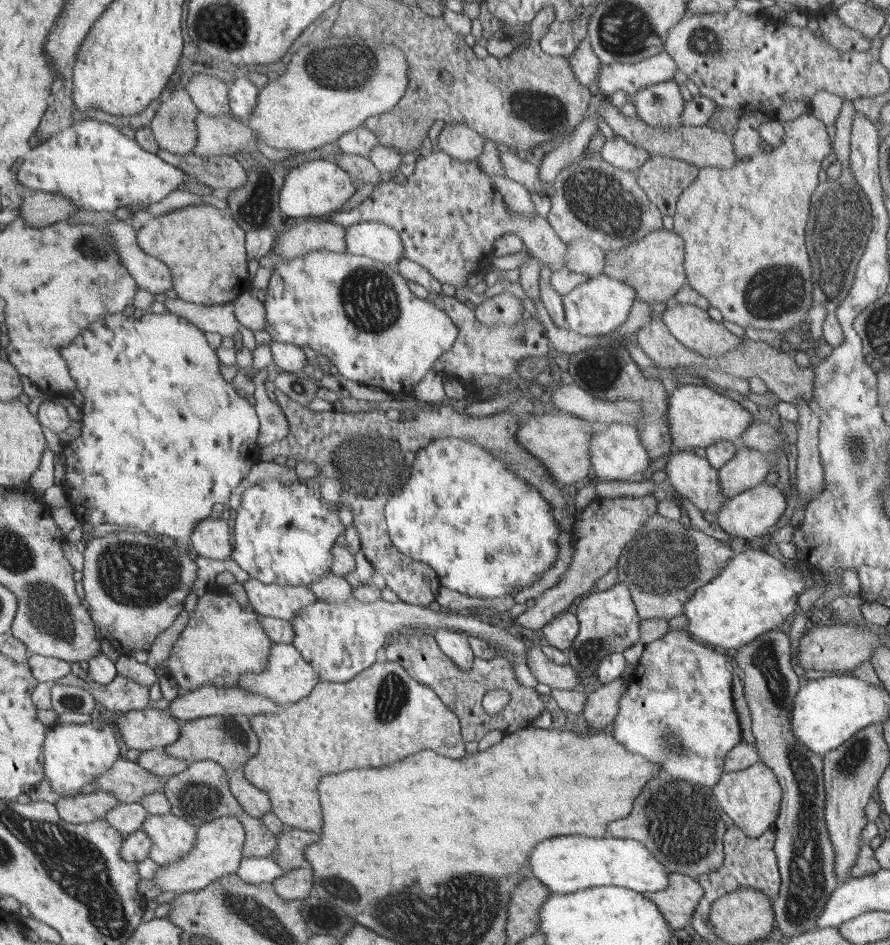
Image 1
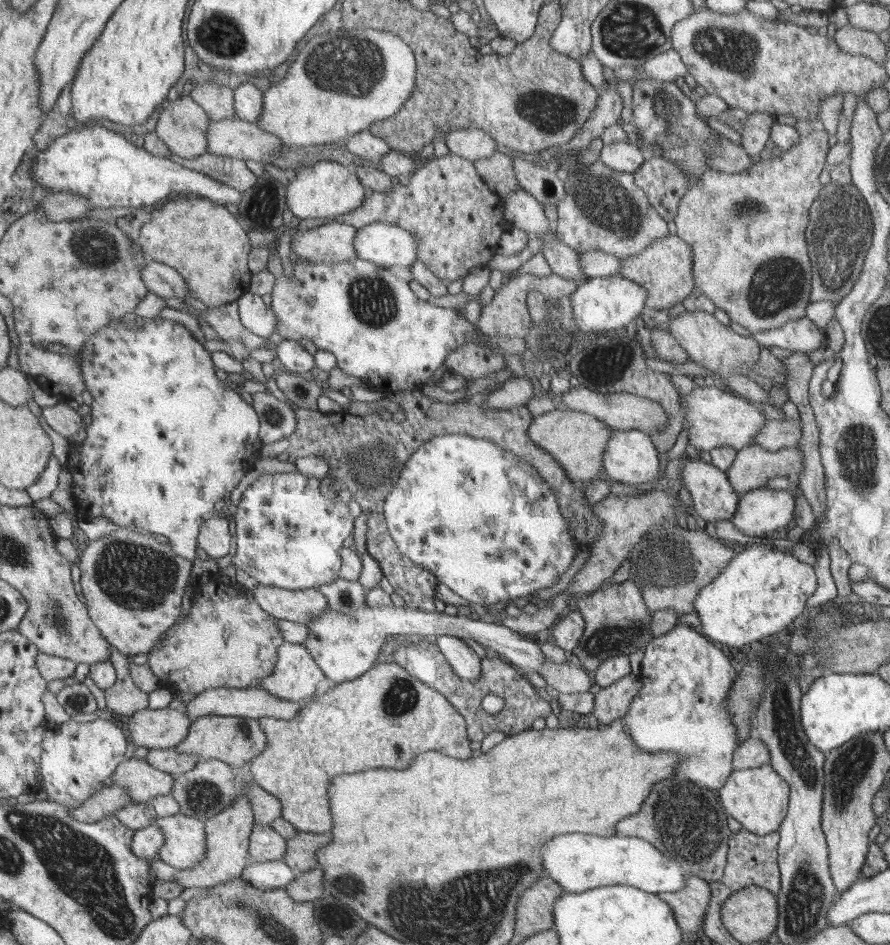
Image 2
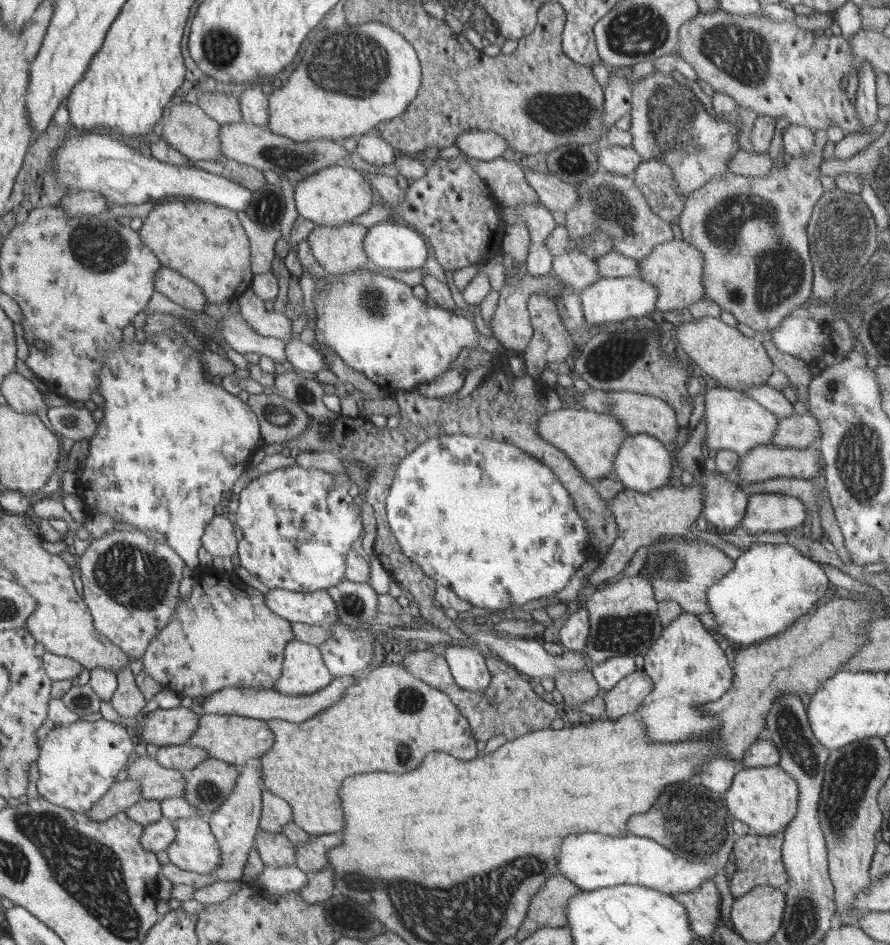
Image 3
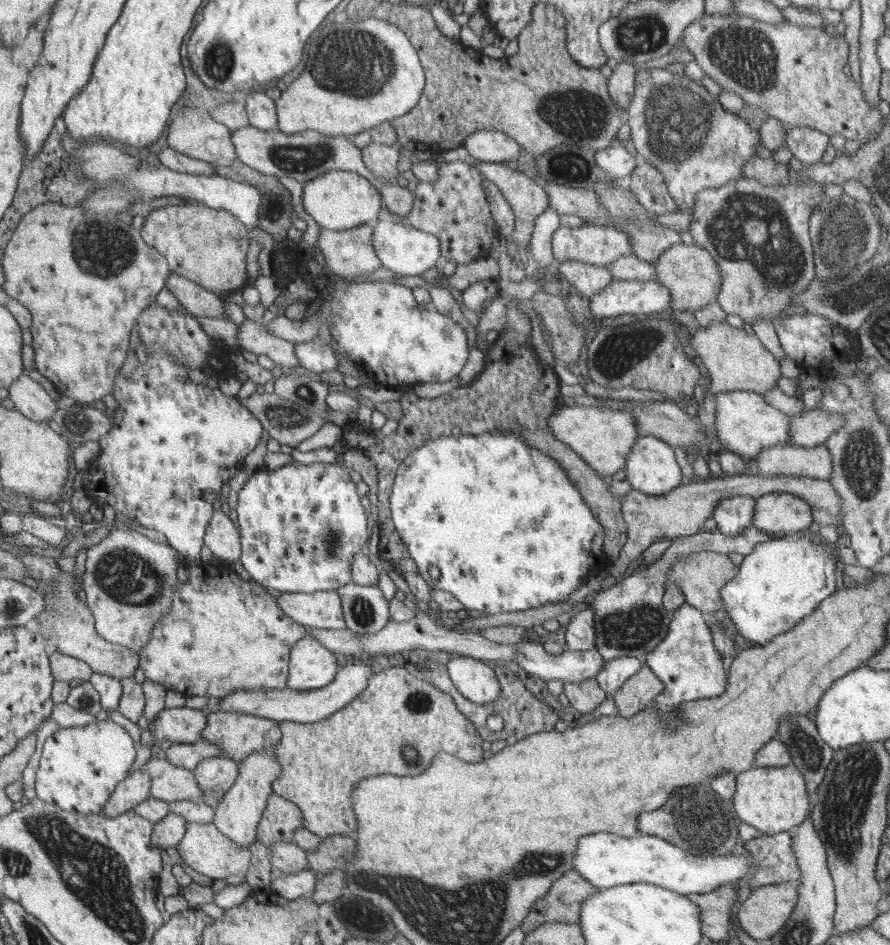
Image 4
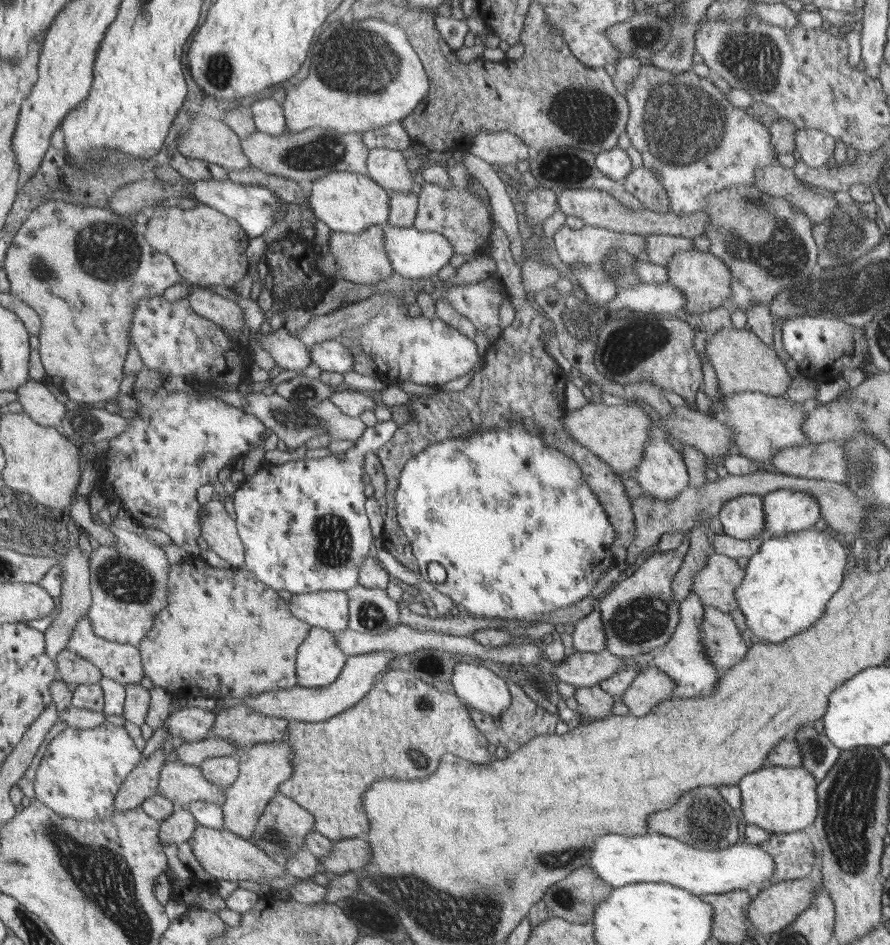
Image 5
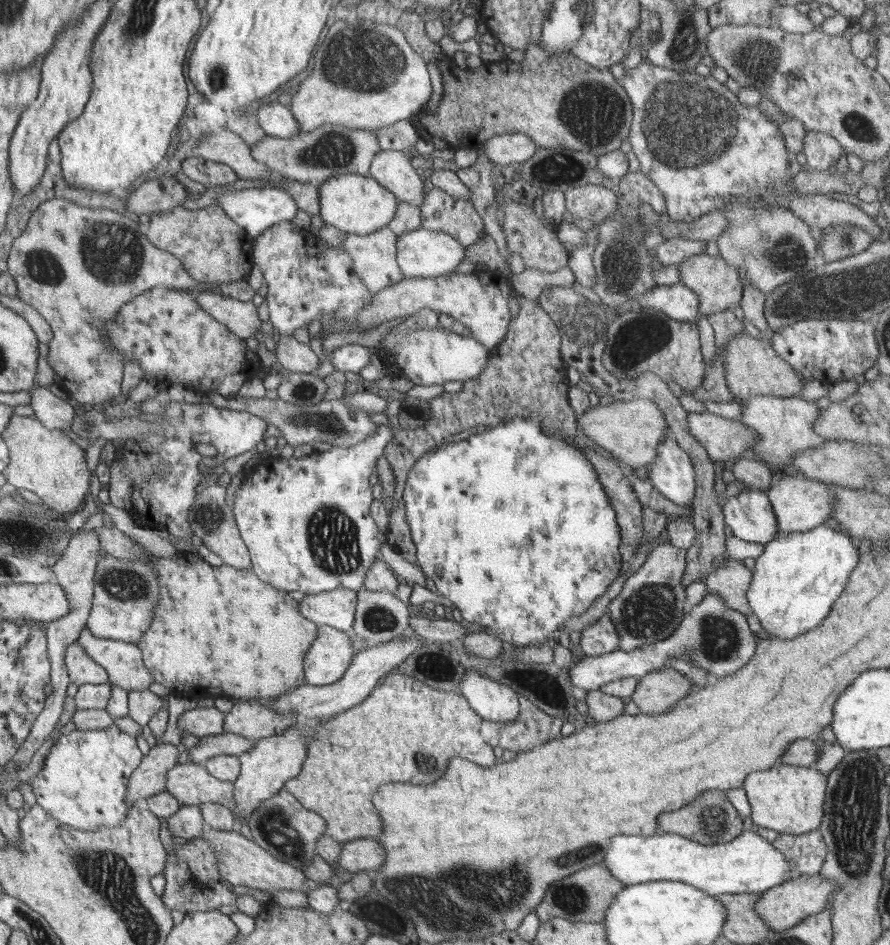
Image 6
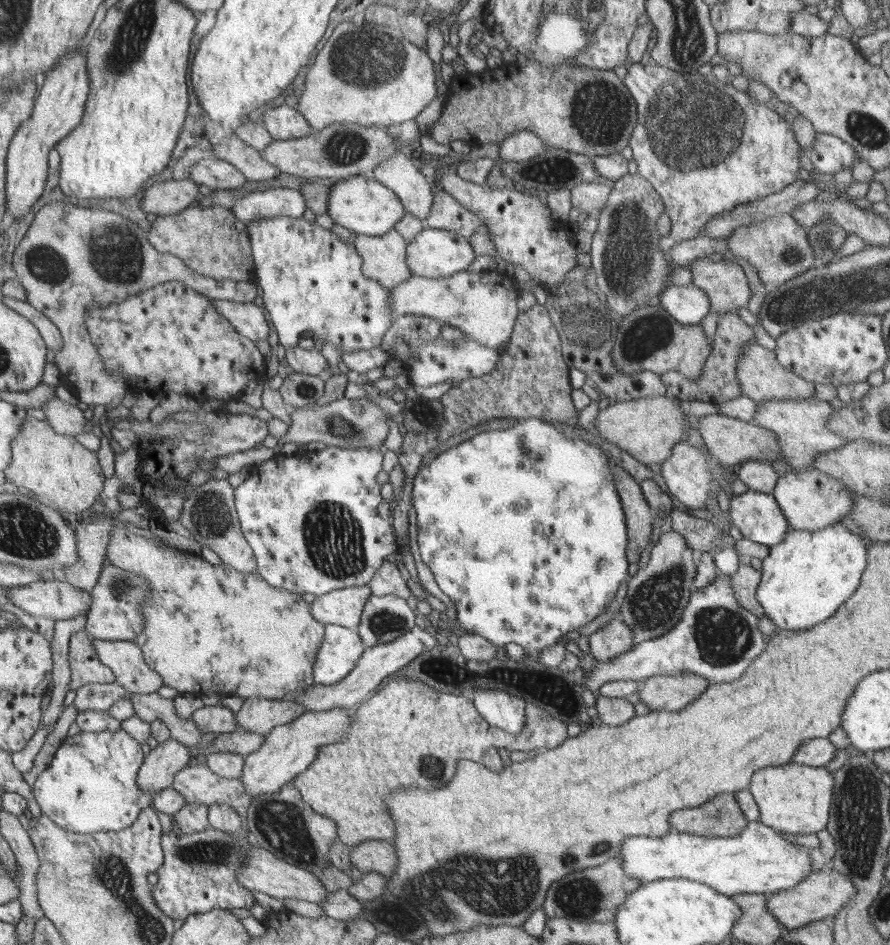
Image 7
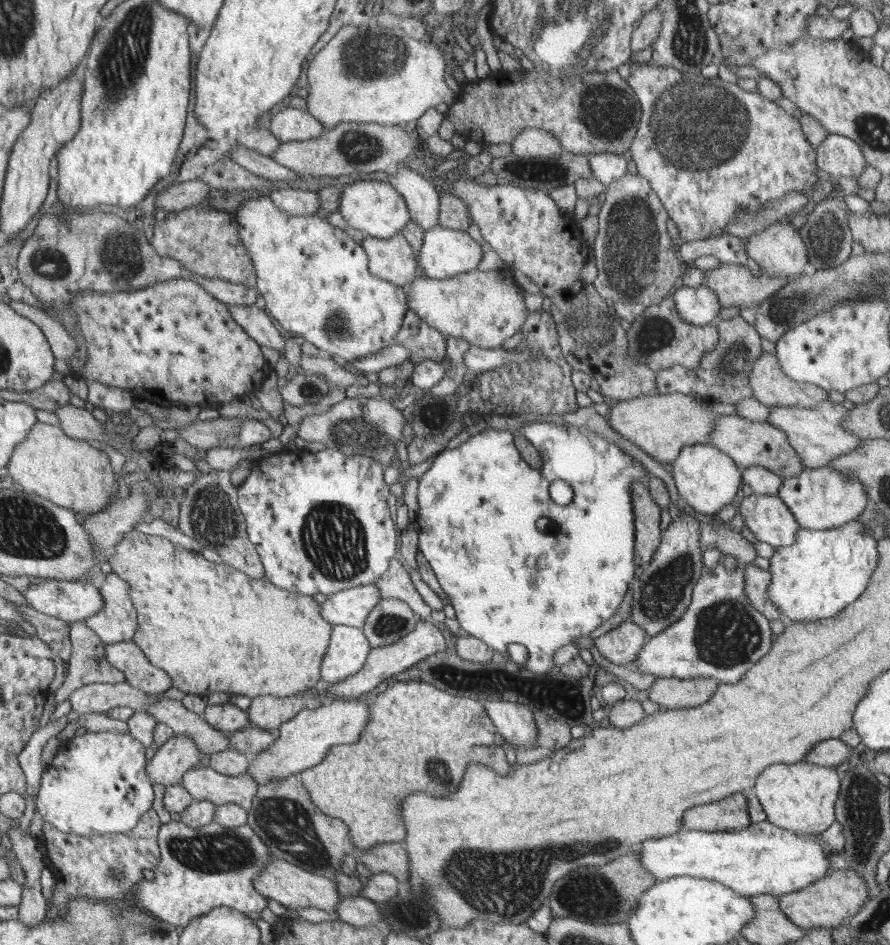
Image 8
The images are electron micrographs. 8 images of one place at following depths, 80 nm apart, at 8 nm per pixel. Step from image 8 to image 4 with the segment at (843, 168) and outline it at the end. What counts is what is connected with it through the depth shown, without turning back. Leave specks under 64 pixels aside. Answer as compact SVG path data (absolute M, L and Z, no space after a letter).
M789 127L786 145L794 158L802 163L816 164L822 160L823 150L830 138L812 127Z

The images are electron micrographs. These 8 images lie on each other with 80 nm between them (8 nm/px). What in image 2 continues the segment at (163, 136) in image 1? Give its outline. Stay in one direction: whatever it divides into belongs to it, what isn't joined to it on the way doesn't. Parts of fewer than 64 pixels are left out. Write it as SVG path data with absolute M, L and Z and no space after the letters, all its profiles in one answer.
M190 95L177 96L177 100L173 102L167 100L162 107L154 133L169 146L172 154L186 159L206 153L208 148L208 134L206 133L208 133L211 119L204 109Z

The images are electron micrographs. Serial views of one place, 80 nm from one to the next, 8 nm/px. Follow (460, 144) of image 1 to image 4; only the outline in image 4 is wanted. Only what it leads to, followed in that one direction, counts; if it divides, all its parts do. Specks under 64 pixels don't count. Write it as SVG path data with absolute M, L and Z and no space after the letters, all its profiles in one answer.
M481 127L468 136L462 147L482 162L500 162L510 158L518 159L522 148L502 131L496 128Z

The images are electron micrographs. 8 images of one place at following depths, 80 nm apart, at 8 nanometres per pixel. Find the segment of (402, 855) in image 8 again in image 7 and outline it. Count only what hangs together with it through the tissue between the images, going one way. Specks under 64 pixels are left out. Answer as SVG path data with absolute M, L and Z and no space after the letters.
M365 841L350 849L350 863L362 873L380 873L392 877L395 873L398 854L392 841Z

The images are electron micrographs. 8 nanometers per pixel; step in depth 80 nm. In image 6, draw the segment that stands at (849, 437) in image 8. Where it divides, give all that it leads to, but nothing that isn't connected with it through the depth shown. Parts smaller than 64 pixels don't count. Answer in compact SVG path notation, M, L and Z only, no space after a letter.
M750 396L742 399L742 413L738 422L742 422L748 428L754 429L757 438L749 447L747 455L762 460L774 468L785 467L791 464L799 452L809 448L816 448L828 441L814 430L814 423L820 415L820 408L814 401L802 400L802 398L781 398L774 396Z

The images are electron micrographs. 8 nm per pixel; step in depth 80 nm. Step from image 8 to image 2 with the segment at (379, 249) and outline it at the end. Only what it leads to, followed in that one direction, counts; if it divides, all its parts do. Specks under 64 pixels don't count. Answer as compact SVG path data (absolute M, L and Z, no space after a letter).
M332 221L320 223L302 233L295 230L291 250L302 258L313 262L344 263L357 258L354 239L358 228L349 224Z

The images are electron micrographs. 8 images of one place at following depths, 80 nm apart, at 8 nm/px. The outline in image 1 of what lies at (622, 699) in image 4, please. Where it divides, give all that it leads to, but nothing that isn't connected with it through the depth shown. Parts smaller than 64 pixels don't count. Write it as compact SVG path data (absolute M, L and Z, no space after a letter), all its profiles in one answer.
M621 676L587 695L581 720L592 728L607 729L620 710L620 699L627 691L630 681Z

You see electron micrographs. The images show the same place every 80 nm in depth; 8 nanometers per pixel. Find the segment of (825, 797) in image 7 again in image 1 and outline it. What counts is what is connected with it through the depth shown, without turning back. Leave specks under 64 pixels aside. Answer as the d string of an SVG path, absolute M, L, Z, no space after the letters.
M758 762L744 770L725 772L712 788L712 794L722 805L722 810L734 822L734 827L748 837L760 837L770 828L781 811L782 787L771 768Z

